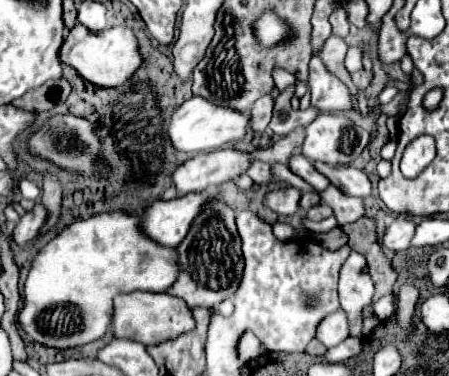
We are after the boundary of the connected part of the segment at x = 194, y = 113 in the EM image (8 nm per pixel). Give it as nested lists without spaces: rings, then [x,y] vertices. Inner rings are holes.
[[[192,96],[172,114],[168,134],[170,134],[170,140],[176,150],[198,154],[198,152],[218,150],[228,142],[238,142],[248,134],[248,130],[250,130],[250,116],[248,114],[242,114],[232,108],[216,106],[202,96]]]

